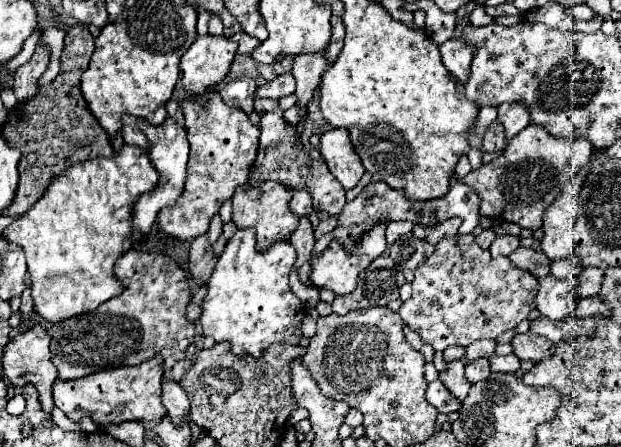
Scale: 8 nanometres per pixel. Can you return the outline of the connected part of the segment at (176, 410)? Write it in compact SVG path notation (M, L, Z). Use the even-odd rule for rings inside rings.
M162 382L162 401L167 407L167 414L176 427L181 427L184 422L190 422L190 401L187 393L177 382Z

